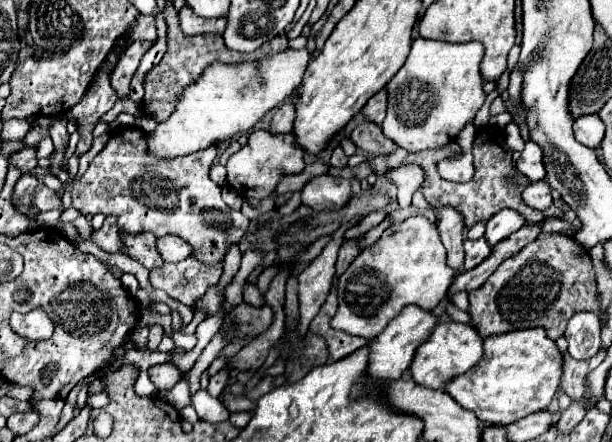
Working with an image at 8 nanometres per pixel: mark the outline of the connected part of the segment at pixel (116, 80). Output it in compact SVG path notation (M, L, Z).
M140 40L140 42L132 42L130 48L126 48L126 52L122 54L120 62L116 64L116 68L112 70L112 86L116 88L120 98L128 96L130 90L130 80L134 76L134 72L138 70L138 64L142 60L142 56L154 46L154 42L148 40Z

